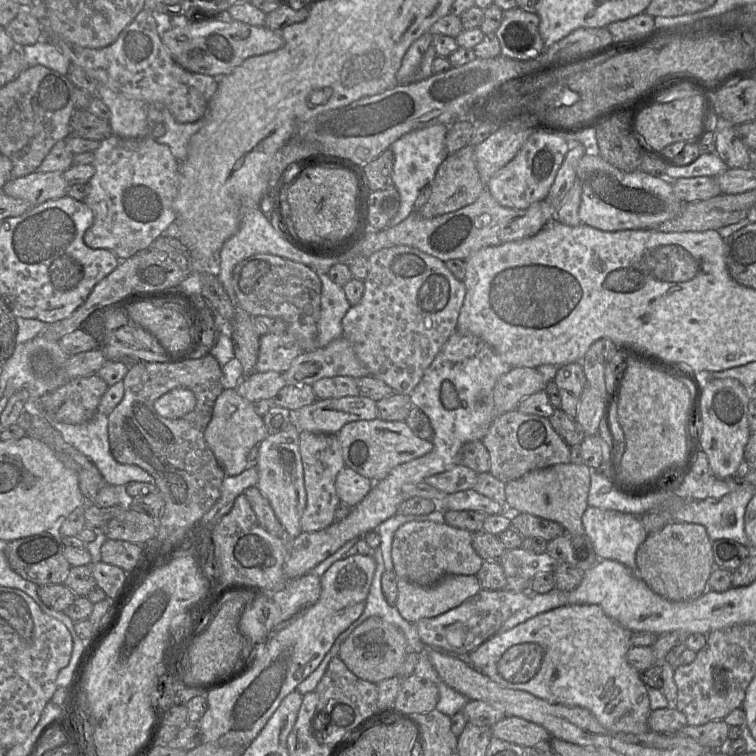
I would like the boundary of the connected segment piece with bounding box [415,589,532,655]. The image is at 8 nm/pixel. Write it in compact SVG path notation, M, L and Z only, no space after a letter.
M481 589L459 606L435 617L423 618L415 623L420 640L435 649L453 655L469 654L490 637L495 635L504 622L526 606L531 598L530 591L512 592L507 590Z

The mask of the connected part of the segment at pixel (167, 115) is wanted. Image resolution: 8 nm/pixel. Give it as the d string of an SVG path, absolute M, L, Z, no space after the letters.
M160 106L160 111L166 126L166 133L161 137L153 136L153 139L158 143L167 145L174 158L180 163L187 156L191 137L204 124L204 117L192 123L179 123L167 108Z

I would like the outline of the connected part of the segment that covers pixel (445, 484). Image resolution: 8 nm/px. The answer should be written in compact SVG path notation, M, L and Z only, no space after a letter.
M455 465L448 471L430 476L425 479L427 483L447 495L471 490L474 488L478 473L463 465Z

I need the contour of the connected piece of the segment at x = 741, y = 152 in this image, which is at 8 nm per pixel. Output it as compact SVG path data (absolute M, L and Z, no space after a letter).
M717 116L715 153L728 168L750 167L750 150L736 135L736 127Z

